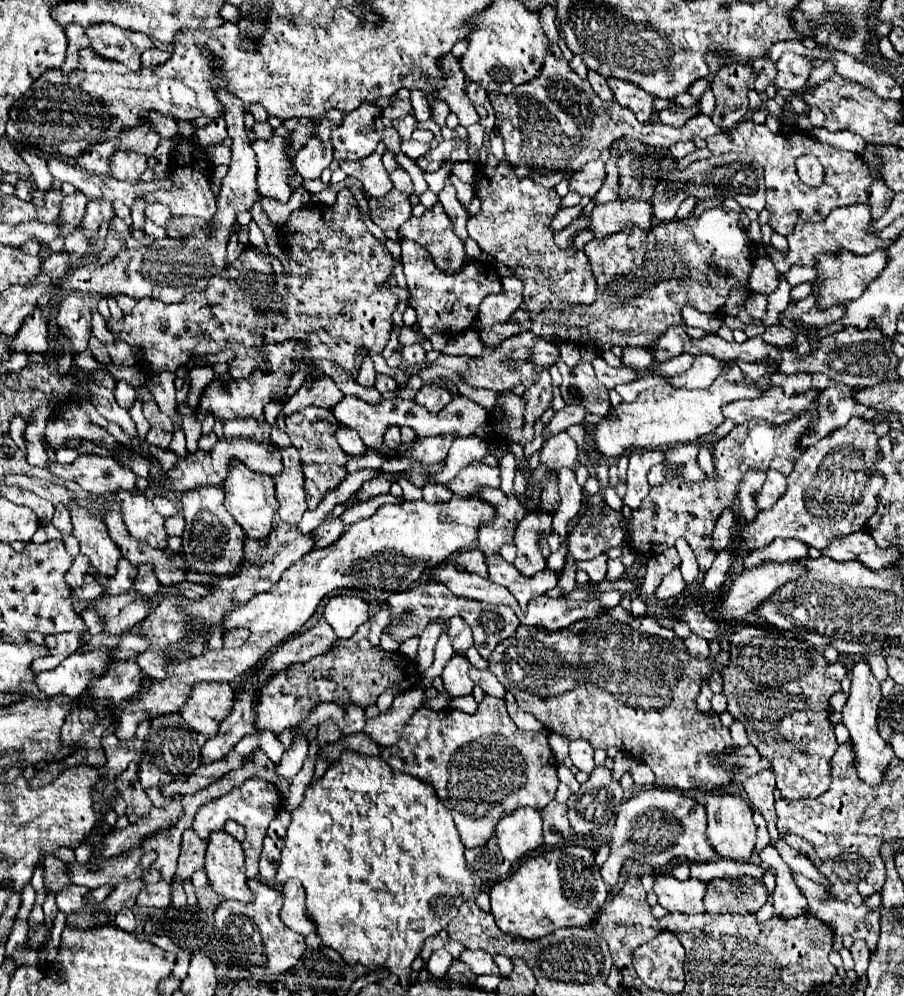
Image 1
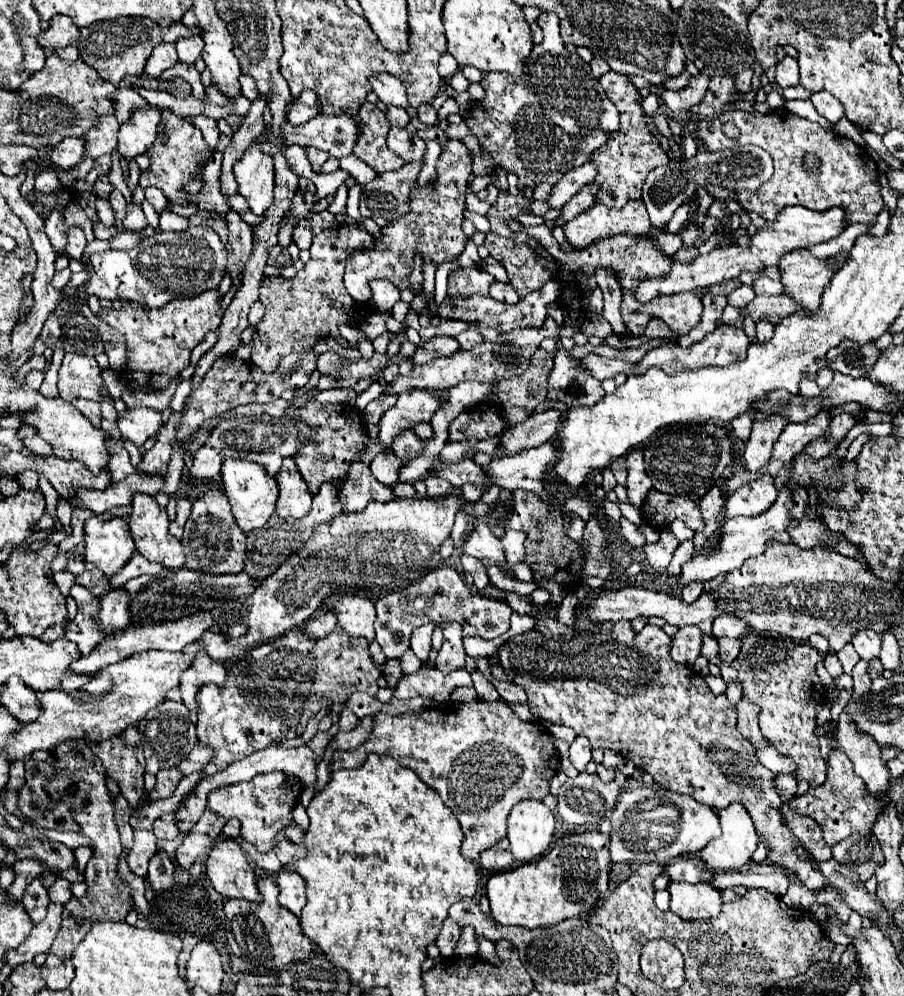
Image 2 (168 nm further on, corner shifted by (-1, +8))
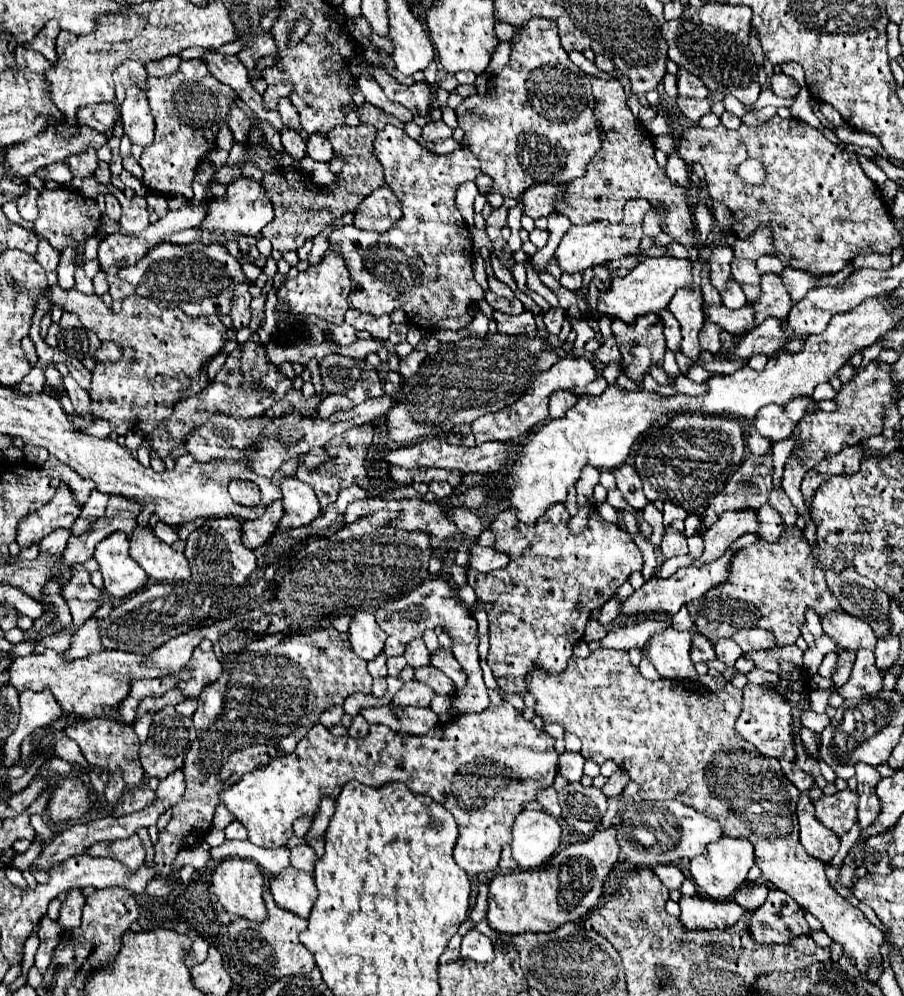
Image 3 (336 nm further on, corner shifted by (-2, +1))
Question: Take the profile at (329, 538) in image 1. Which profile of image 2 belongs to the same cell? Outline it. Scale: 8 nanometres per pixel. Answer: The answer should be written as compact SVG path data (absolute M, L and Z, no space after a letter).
M367 439L367 447L357 455L357 459L351 461L351 467L345 475L345 481L341 485L341 491L337 495L343 513L363 511L369 501L387 501L391 499L391 487L381 485L369 469L369 463L373 457L377 457L383 451L383 443L377 439Z

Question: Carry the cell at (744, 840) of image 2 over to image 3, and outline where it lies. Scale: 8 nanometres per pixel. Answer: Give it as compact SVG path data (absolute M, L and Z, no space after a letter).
M722 836L718 842L708 844L708 856L696 856L690 860L688 876L700 888L700 894L704 894L706 898L728 900L744 884L746 874L752 868L752 864L754 864L754 848L748 840Z

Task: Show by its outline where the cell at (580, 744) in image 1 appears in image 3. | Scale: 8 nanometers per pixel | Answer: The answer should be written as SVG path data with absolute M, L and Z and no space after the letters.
M564 752L558 758L558 772L562 776L566 776L570 782L576 782L582 778L582 768L584 768L584 758L582 754L574 754L574 752Z

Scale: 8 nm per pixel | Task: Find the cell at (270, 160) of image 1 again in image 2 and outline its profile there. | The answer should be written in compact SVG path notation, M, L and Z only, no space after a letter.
M259 143L251 145L243 159L235 163L235 177L239 183L239 193L247 199L249 209L255 215L263 215L273 203L273 157L265 151L259 151Z

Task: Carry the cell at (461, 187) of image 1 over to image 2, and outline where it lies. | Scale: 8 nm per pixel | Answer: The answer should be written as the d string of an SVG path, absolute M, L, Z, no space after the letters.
M464 211L464 218L470 220L479 232L486 234L490 229L490 224L485 216L479 215L477 213L470 213L469 211Z

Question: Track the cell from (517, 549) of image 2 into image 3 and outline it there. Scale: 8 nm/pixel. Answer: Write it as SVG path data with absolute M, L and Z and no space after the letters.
M472 546L470 550L470 568L472 570L478 570L478 572L492 572L492 570L498 570L502 566L508 564L508 556L494 550L494 548L480 548L480 546Z

